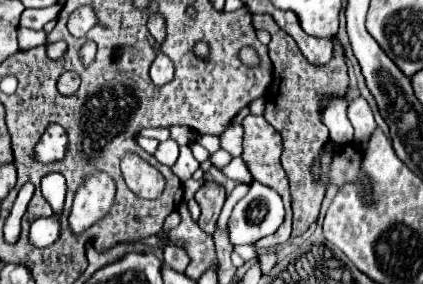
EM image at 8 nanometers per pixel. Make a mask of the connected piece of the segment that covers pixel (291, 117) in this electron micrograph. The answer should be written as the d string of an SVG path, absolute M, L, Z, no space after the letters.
M254 16L254 28L270 32L271 40L268 44L268 53L273 64L274 78L266 92L266 112L264 118L280 132L282 136L282 168L290 180L290 192L292 192L292 210L294 210L294 224L292 224L292 236L300 236L308 230L312 222L318 218L318 210L324 198L324 184L312 184L312 174L308 168L312 168L312 160L322 152L324 142L328 142L328 128L320 124L320 92L332 92L332 96L346 96L348 88L348 72L344 62L344 50L334 40L334 58L327 64L310 64L294 38L288 36L284 30L276 24L271 16Z

